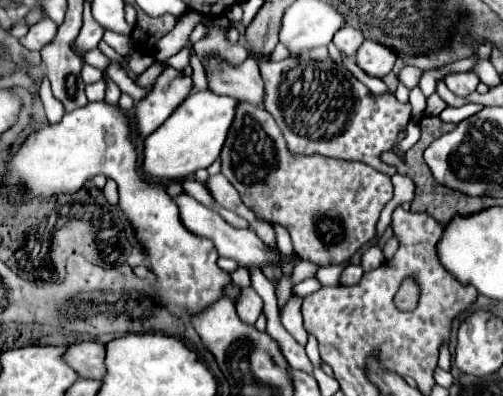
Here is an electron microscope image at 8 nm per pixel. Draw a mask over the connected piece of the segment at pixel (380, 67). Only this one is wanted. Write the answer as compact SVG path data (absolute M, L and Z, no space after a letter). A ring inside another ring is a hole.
M365 40L355 54L355 60L367 74L383 78L391 72L397 56L393 50L387 50L387 46L379 46L377 42Z

